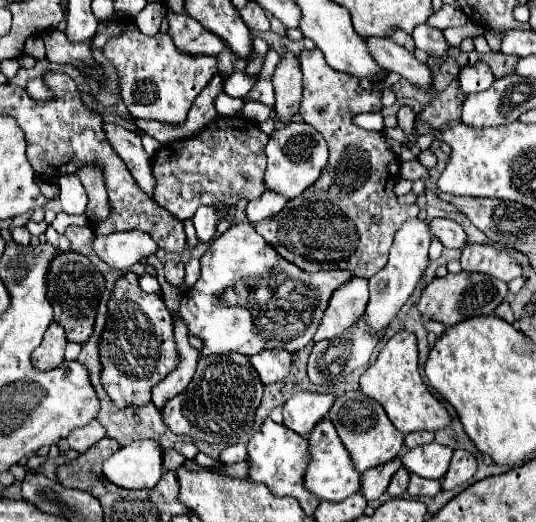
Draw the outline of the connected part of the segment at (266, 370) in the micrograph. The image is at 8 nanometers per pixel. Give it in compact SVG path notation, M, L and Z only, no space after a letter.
M264 350L250 358L262 384L282 382L292 370L292 352L288 350Z

